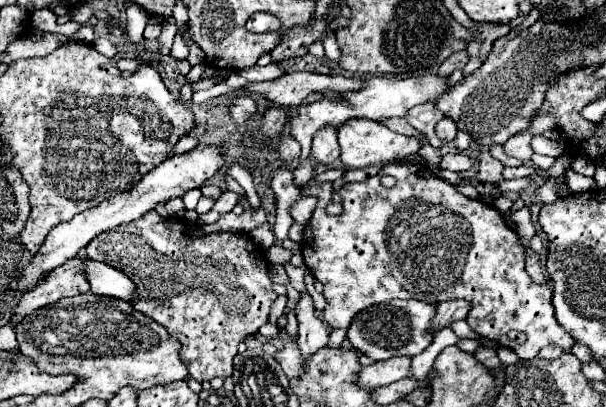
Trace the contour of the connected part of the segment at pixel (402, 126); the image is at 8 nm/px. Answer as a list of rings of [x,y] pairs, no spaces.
[[[399,117],[399,119],[383,119],[383,125],[389,127],[391,131],[397,131],[397,133],[403,133],[403,135],[421,135],[417,129],[413,129],[405,117]]]

